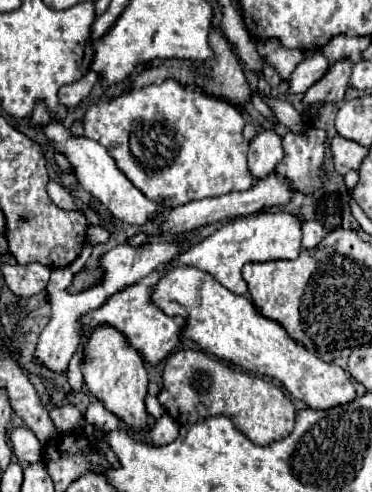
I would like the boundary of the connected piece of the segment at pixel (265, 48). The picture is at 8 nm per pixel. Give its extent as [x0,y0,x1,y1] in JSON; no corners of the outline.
[257,40,303,80]

